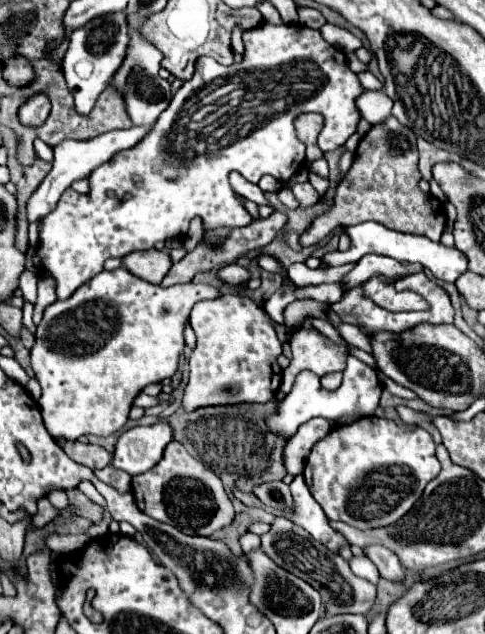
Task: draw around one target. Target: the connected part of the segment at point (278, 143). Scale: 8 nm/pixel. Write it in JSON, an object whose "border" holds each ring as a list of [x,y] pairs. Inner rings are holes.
{"border":[[[265,23],[265,25],[261,25],[261,29],[251,29],[251,31],[243,33],[243,43],[245,43],[243,61],[241,61],[241,63],[233,63],[233,65],[229,65],[229,67],[217,63],[213,57],[199,57],[199,59],[197,59],[197,65],[195,65],[195,75],[193,75],[193,79],[185,81],[183,87],[173,95],[173,101],[171,101],[169,109],[167,109],[165,113],[161,113],[161,117],[157,119],[157,125],[151,127],[149,137],[145,137],[145,141],[141,141],[141,145],[137,145],[137,149],[127,149],[125,153],[117,153],[117,157],[113,157],[113,161],[107,161],[107,165],[97,167],[97,169],[89,175],[89,181],[91,181],[91,193],[89,193],[89,195],[81,195],[81,193],[77,193],[77,191],[73,191],[73,189],[67,189],[67,191],[61,195],[57,207],[55,207],[49,215],[43,217],[43,221],[41,221],[41,243],[39,243],[39,247],[37,247],[37,253],[39,253],[39,257],[43,259],[41,267],[57,279],[57,297],[59,297],[59,299],[69,299],[69,295],[71,295],[73,291],[77,291],[81,285],[85,285],[85,283],[91,281],[97,273],[101,273],[101,271],[103,271],[103,263],[105,263],[107,259],[111,259],[111,257],[125,257],[125,255],[129,255],[129,253],[133,253],[133,251],[153,249],[153,245],[155,245],[157,241],[167,241],[167,239],[181,239],[181,237],[185,237],[187,231],[189,231],[189,223],[191,223],[193,217],[201,217],[201,219],[203,219],[203,229],[243,227],[243,225],[249,225],[249,223],[253,221],[253,217],[247,213],[245,205],[237,199],[237,193],[235,193],[233,187],[229,185],[229,173],[231,173],[231,171],[237,171],[237,173],[241,173],[249,183],[259,183],[259,179],[261,179],[263,175],[271,175],[271,177],[275,177],[281,185],[285,185],[285,181],[289,181],[289,177],[291,177],[299,167],[303,167],[303,163],[305,163],[305,143],[301,143],[301,141],[297,139],[295,125],[293,125],[293,121],[295,121],[301,113],[321,113],[321,115],[325,117],[325,125],[323,125],[323,129],[321,129],[321,133],[319,133],[319,141],[317,141],[317,143],[319,143],[319,149],[321,149],[323,153],[343,147],[345,141],[357,131],[357,125],[359,125],[359,121],[361,121],[361,113],[359,113],[355,101],[357,101],[357,97],[359,97],[361,93],[365,93],[365,87],[361,87],[359,77],[347,67],[347,57],[345,57],[345,53],[343,53],[339,47],[327,43],[327,41],[323,39],[321,31],[309,29],[309,27],[305,27],[305,25],[269,25],[269,23]],[[217,79],[231,79],[231,83],[233,83],[233,87],[235,87],[235,97],[243,97],[245,103],[251,103],[251,105],[249,105],[249,107],[251,107],[251,119],[225,119],[225,121],[223,121],[223,119],[215,119],[215,121],[211,119],[211,121],[197,121],[197,119],[191,119],[191,117],[189,117],[191,113],[197,113],[197,111],[201,109],[201,103],[199,103],[201,97],[203,97],[201,91],[203,91],[205,87],[213,85],[213,81],[217,81]]]}

